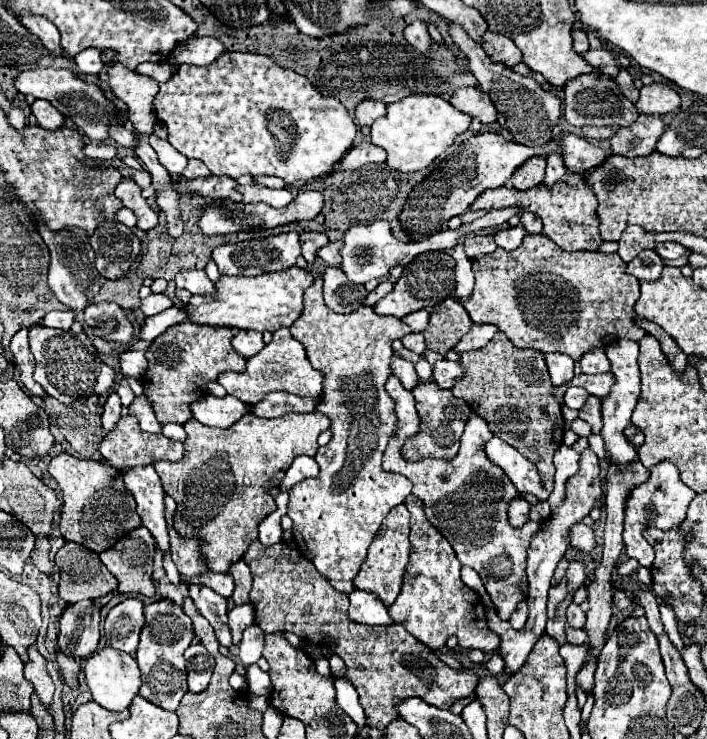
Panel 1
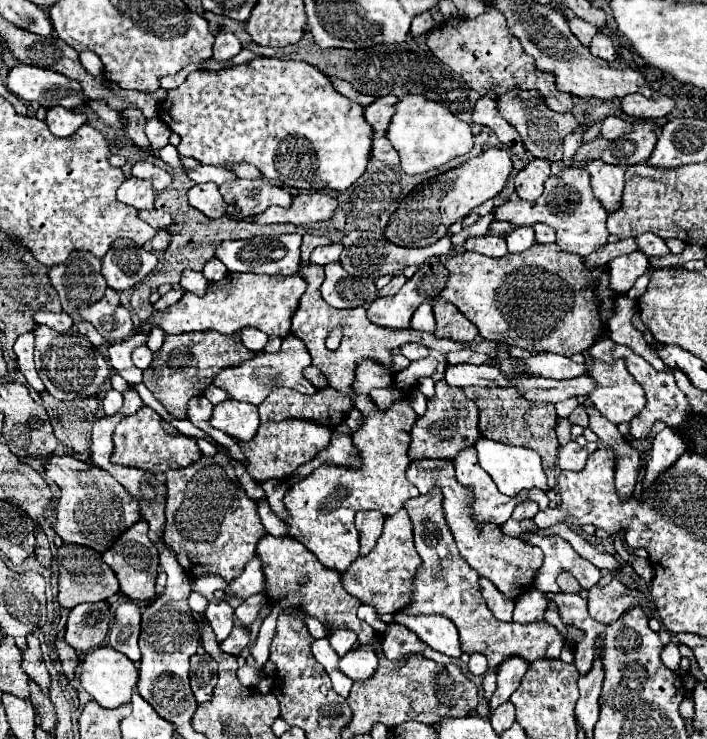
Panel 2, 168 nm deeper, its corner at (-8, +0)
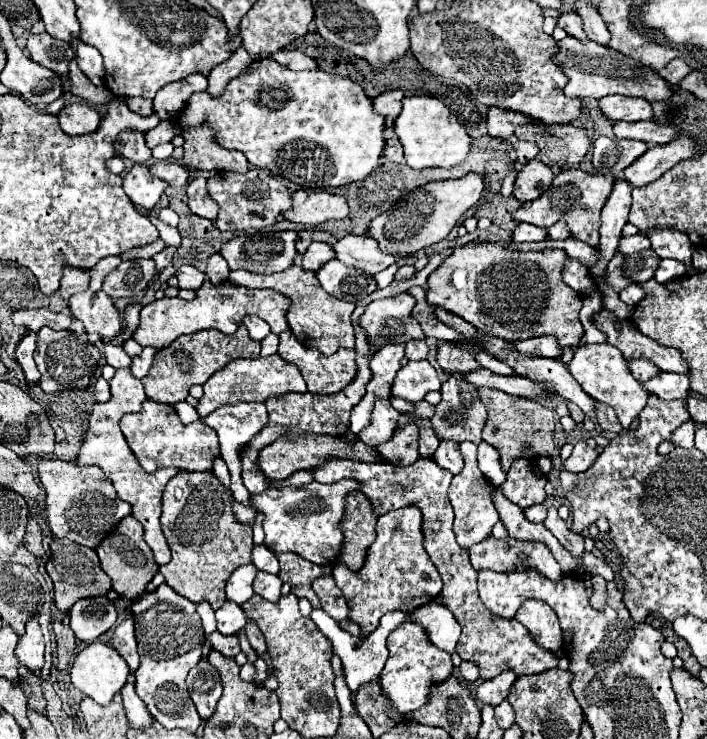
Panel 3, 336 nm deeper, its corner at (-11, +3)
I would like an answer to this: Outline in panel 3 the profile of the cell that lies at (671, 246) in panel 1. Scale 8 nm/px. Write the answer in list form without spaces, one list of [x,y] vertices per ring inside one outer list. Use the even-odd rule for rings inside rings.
[[[636,233],[636,235],[630,235],[630,237],[622,237],[620,245],[618,245],[618,251],[624,253],[624,255],[634,255],[634,253],[640,253],[640,251],[644,251],[648,247],[650,247],[648,235]]]

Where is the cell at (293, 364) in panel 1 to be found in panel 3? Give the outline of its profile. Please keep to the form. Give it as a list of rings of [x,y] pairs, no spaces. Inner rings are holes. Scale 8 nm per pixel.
[[[274,353],[270,357],[258,357],[258,359],[236,359],[206,381],[204,395],[202,395],[196,411],[204,417],[222,405],[236,405],[242,401],[264,403],[270,395],[290,393],[290,391],[304,393],[306,383],[300,377],[300,369],[294,363],[288,363],[286,359],[282,359],[278,353]]]

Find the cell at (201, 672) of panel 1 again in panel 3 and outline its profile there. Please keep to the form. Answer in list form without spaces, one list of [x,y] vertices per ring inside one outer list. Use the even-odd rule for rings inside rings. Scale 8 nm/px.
[[[200,661],[194,669],[190,669],[186,685],[202,721],[212,717],[214,707],[222,695],[222,683],[216,667],[208,661]]]

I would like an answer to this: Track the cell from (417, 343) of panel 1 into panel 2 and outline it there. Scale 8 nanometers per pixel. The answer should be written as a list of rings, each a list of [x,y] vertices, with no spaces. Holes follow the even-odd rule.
[[[403,344],[401,346],[401,354],[409,360],[421,360],[429,356],[429,348],[421,346],[421,344]]]

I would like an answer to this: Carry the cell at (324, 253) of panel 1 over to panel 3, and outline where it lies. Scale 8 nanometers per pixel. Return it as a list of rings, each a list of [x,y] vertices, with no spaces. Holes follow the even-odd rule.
[[[312,243],[302,255],[302,267],[310,271],[318,271],[324,263],[336,257],[336,251],[328,243]]]

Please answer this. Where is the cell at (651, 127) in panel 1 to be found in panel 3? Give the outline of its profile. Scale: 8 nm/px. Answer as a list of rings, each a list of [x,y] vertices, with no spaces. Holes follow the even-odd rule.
[[[598,137],[594,141],[594,153],[592,153],[592,165],[602,175],[618,175],[628,165],[632,165],[648,145],[644,141],[632,141],[632,139],[610,139],[610,137]]]

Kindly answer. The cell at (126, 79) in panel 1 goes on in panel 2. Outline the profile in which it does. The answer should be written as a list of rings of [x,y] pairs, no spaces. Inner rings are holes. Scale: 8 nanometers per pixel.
[[[153,118],[153,120],[149,120],[147,126],[145,126],[145,134],[147,134],[149,142],[151,142],[153,152],[155,152],[155,150],[161,150],[161,148],[165,148],[165,146],[169,144],[171,130],[169,130],[159,118]]]

